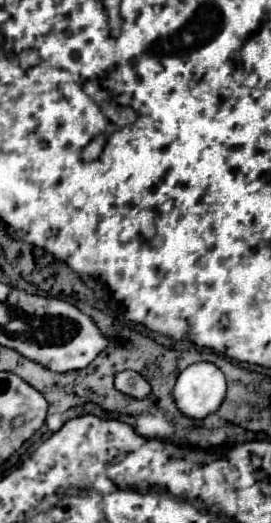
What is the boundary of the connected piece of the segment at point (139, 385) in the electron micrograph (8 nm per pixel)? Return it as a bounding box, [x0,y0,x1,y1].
[115,370,151,398]

